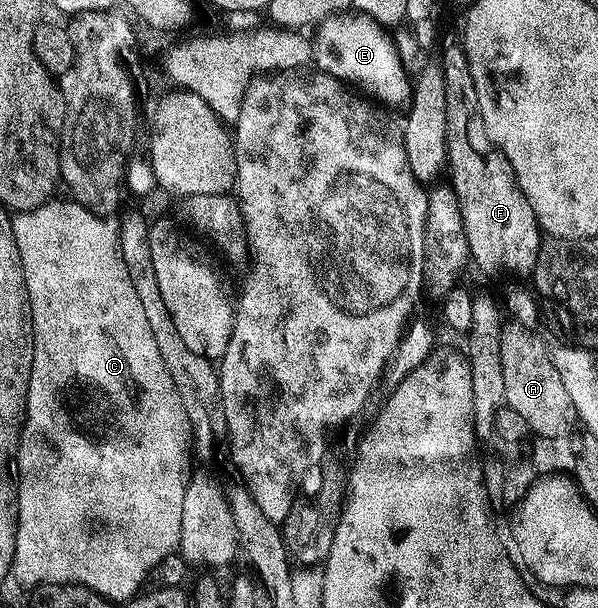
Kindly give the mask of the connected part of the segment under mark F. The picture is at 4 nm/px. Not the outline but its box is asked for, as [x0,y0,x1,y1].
[441,44,544,275]

